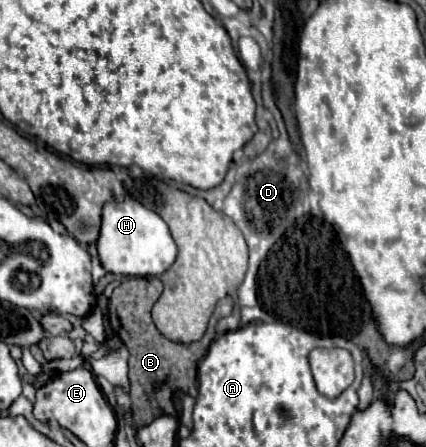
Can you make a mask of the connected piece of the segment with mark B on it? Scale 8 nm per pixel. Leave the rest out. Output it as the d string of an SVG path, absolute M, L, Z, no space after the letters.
M131 277L123 281L109 299L109 323L129 351L129 385L131 385L131 413L139 427L149 425L161 415L165 407L165 393L183 389L197 395L197 365L205 357L215 339L215 323L209 323L205 337L193 345L181 345L165 339L151 321L151 307L161 297L163 283L157 277Z

